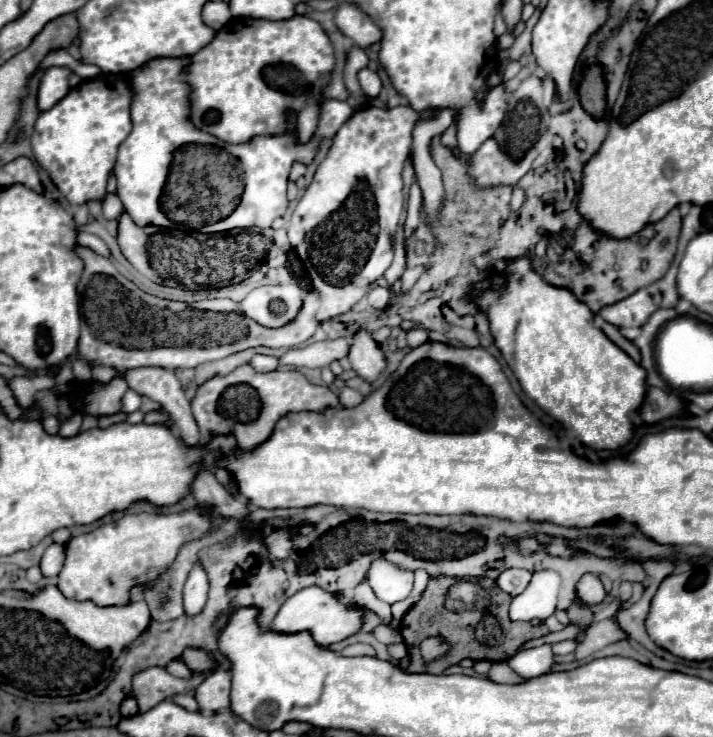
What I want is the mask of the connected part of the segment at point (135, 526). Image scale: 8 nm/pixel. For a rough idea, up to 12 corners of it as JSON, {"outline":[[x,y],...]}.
{"outline":[[204,510],[128,514],[70,538],[58,588],[126,604],[210,528]]}

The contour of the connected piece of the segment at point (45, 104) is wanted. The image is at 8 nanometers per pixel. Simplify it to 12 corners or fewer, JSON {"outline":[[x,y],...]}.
{"outline":[[52,66],[38,86],[38,112],[70,92],[72,70]]}

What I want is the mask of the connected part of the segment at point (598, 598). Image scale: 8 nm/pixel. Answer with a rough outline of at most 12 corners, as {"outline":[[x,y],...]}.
{"outline":[[582,576],[576,586],[578,598],[596,606],[606,598],[598,576]]}

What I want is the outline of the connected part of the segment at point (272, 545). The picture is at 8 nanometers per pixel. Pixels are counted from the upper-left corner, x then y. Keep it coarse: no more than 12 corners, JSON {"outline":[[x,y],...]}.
{"outline":[[272,530],[266,536],[268,554],[282,562],[290,552],[288,530]]}

